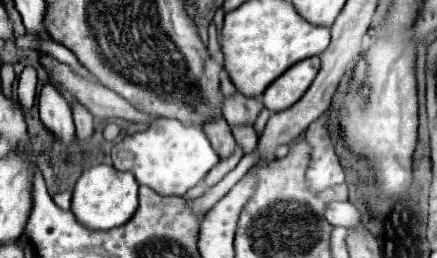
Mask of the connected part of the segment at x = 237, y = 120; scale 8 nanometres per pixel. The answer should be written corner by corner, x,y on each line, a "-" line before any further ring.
235,93
233,97
225,97
223,101
223,117
229,125
253,125
257,115
261,113
263,103
259,97
245,97
243,93

